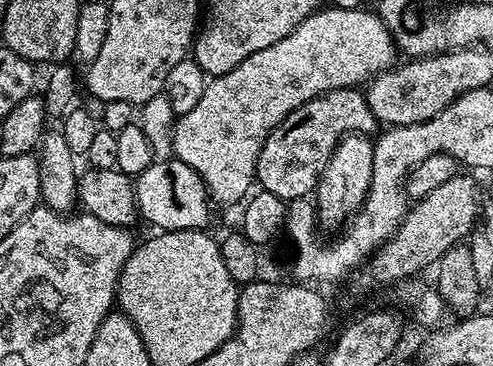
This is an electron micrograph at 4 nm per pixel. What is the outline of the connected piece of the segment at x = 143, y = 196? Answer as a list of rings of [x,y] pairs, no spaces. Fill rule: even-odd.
[[[166,159],[153,161],[150,167],[146,167],[146,171],[134,179],[139,216],[157,225],[155,228],[160,231],[204,229],[212,217],[213,206],[210,204],[208,188],[202,183],[198,171],[175,159],[163,160]]]

